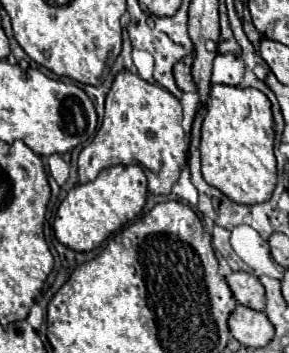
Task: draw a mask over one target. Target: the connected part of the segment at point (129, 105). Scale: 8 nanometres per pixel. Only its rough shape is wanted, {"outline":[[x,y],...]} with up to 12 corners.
{"outline":[[123,69],[79,153],[79,183],[123,163],[169,195],[187,161],[183,111]]}

